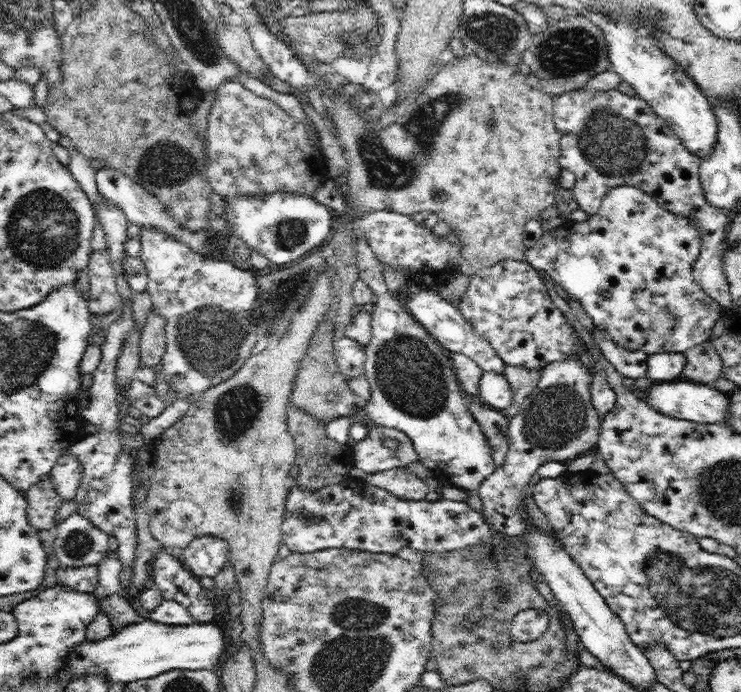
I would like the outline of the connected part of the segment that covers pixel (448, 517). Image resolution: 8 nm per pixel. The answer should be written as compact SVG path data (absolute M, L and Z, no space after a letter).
M350 476L317 491L306 491L291 482L285 503L281 542L296 553L344 547L395 554L406 546L424 553L444 552L485 545L493 535L483 515L466 501L401 499L386 489L367 484L364 479Z

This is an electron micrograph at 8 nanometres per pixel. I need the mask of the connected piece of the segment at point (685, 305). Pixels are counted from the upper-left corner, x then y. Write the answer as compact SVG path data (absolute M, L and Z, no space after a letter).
M616 186L602 199L601 208L594 215L590 215L584 222L565 221L564 224L544 232L539 241L526 250L525 261L534 270L543 270L550 278L562 288L564 288L570 298L577 300L584 310L591 316L596 329L608 334L608 339L618 344L618 347L628 350L642 350L648 354L658 353L683 353L685 350L698 346L702 342L707 342L712 335L714 324L716 324L720 314L721 306L711 296L708 296L702 287L694 281L693 265L698 259L700 249L702 249L702 238L699 226L692 224L686 216L676 216L665 210L654 198L640 188L635 186Z

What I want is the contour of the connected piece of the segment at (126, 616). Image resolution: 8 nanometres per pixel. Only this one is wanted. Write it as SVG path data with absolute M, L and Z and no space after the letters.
M110 593L99 599L100 612L105 613L114 631L142 621L144 618L130 605L130 597L124 594Z

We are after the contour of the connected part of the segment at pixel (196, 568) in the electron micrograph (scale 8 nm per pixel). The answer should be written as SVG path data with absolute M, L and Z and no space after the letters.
M214 535L194 538L182 551L185 556L184 565L198 578L214 578L230 561L228 543L222 537Z

